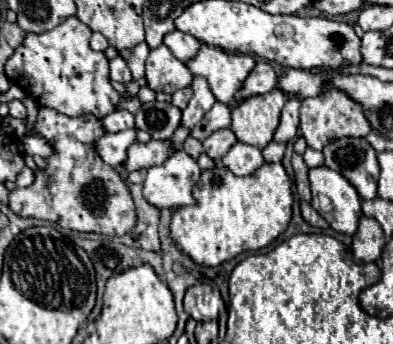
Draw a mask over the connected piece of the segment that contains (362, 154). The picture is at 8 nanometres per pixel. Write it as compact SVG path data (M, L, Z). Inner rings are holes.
M337 138L323 148L323 154L325 166L341 172L347 180L351 180L363 200L377 196L377 152L365 138Z

